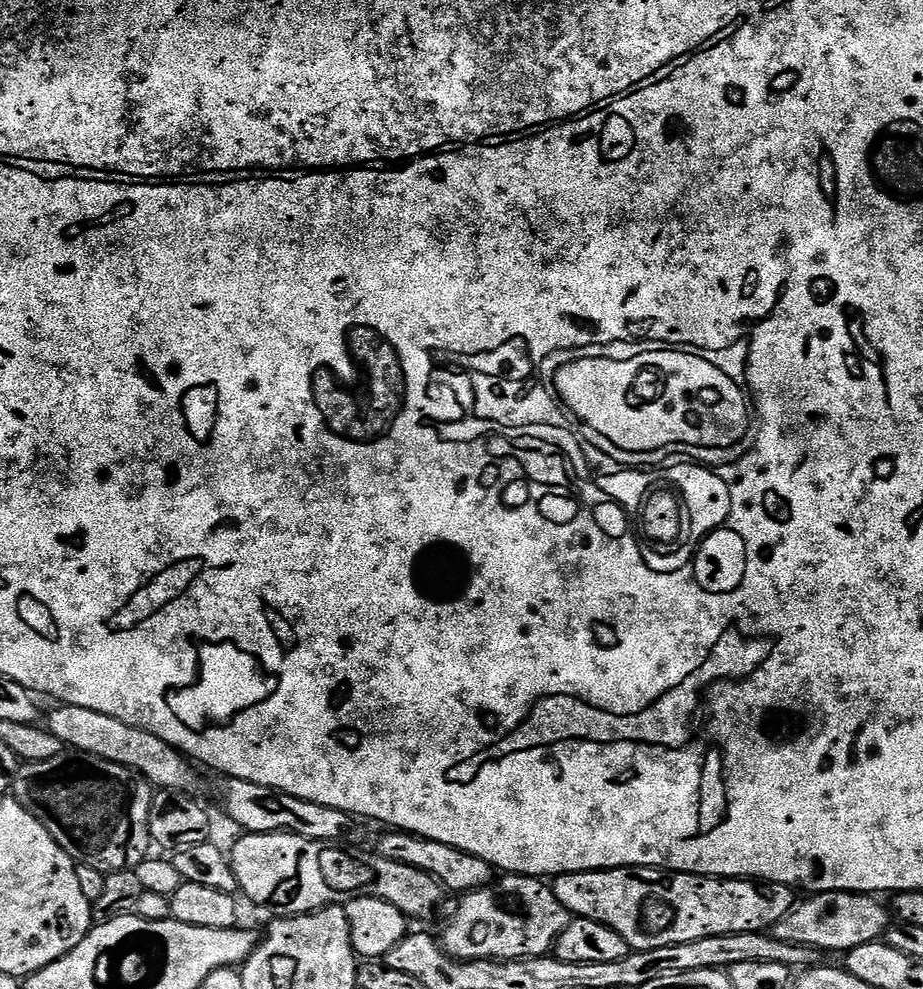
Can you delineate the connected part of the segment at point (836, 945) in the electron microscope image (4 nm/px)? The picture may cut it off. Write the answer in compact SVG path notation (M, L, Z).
M817 892L815 894L809 895L807 897L809 900L804 900L801 902L793 903L792 911L788 912L781 918L779 922L774 925L771 925L770 935L774 940L781 940L782 942L786 942L787 944L801 944L803 948L815 948L817 950L823 950L826 948L830 952L840 952L839 954L846 954L851 948L857 948L858 946L862 946L863 944L873 943L881 935L882 930L887 929L890 924L890 919L888 920L888 916L890 917L890 912L887 907L884 908L879 904L879 899L873 898L868 894L853 894L850 892Z

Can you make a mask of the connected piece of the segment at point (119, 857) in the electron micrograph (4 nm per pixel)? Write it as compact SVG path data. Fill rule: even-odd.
M65 750L57 756L46 758L34 764L36 770L36 796L44 808L64 827L64 832L84 852L89 852L97 865L105 869L135 869L143 860L149 859L150 806L154 795L153 785L134 768L127 768L118 762L104 760L87 752Z

